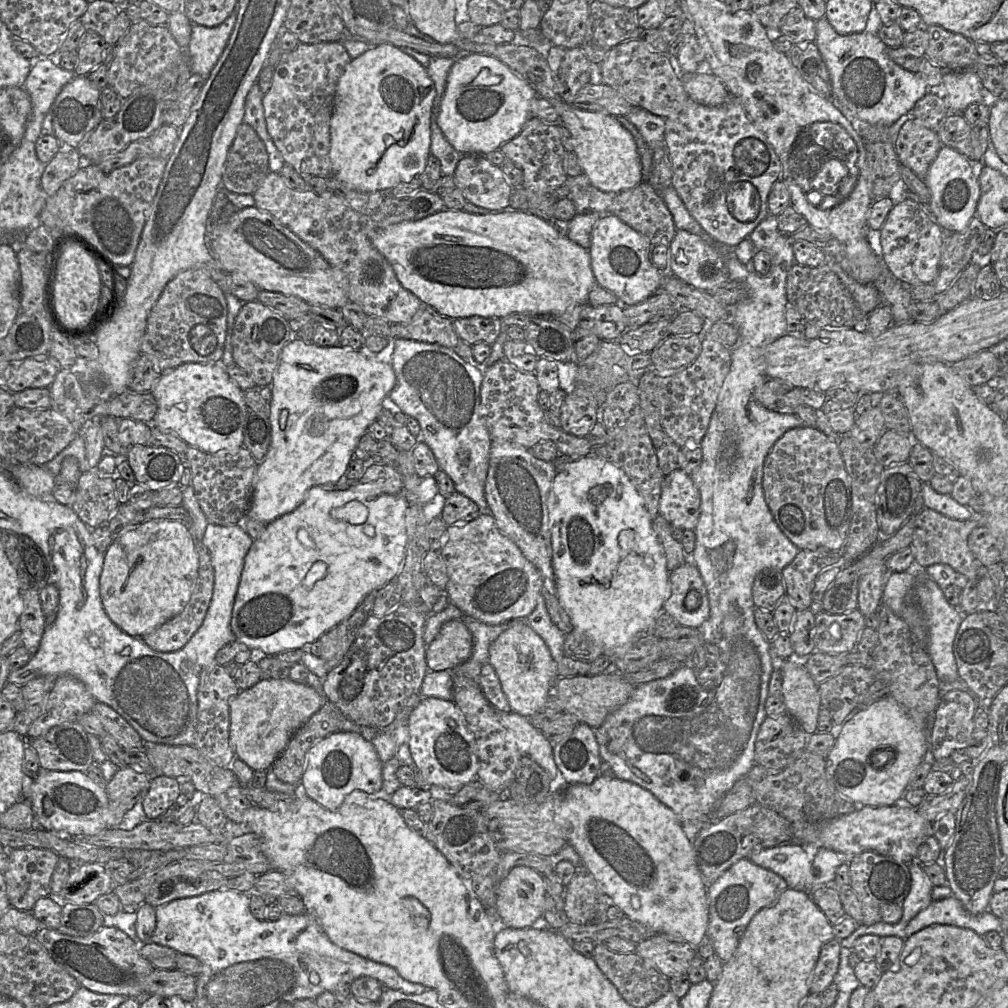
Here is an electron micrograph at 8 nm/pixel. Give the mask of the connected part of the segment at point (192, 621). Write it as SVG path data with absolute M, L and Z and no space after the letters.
M197 542L196 549L199 559L198 577L189 602L178 615L165 622L154 631L141 637L144 643L155 651L174 652L180 650L186 645L204 621L213 595L214 569L211 563L209 550L202 542Z

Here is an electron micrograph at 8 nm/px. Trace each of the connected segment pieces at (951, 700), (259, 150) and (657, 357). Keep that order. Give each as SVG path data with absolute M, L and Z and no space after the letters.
M954 689L944 693L931 727L931 750L934 760L949 758L954 750L965 749L975 730L975 698Z
M243 122L224 167L222 186L236 194L253 194L269 173L268 154L256 131Z
M701 335L669 336L651 352L652 368L657 376L673 375L694 363L701 349Z

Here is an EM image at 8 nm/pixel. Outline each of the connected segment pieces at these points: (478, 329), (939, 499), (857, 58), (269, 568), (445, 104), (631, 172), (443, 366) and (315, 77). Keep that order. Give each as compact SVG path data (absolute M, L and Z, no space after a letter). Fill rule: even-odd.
M471 316L453 320L454 329L460 340L474 345L485 342L492 345L505 329L500 318Z
M923 482L920 494L924 499L924 507L935 510L955 520L975 520L982 525L982 516L968 506L963 506L954 500L949 494L936 492L930 482Z
M823 17L816 21L814 43L831 78L830 99L848 120L890 126L908 114L915 103L930 90L917 73L904 69L890 58L889 47L877 34L863 31L841 35Z
M333 486L312 487L303 502L295 510L266 525L264 531L253 541L246 554L235 596L230 626L236 641L245 644L251 650L260 649L268 656L276 656L287 650L302 649L306 644L319 640L323 634L347 619L358 608L367 594L377 592L385 584L395 580L401 571L401 564L405 558L408 543L405 523L407 500L404 492L398 495L382 494L374 499L366 499L359 491L354 491L354 489L337 490L333 489Z
M461 54L459 57L456 58L455 63L451 67L448 76L447 76L447 82L446 82L446 89L441 101L439 114L437 116L437 124L440 127L443 135L448 140L448 142L457 150L459 153L466 155L466 154L480 154L480 155L486 155L490 152L493 152L495 150L498 150L501 148L503 144L506 142L512 140L514 137L516 137L524 125L527 123L529 118L531 117L531 105L533 100L537 97L537 93L535 90L520 76L515 74L506 64L501 62L500 60L492 57L492 56L486 56L486 55L480 55L480 54ZM482 69L489 69L490 72L493 75L497 75L502 77L501 81L498 84L493 85L482 85L477 83L477 77Z
M560 98L552 99L560 118L573 138L574 153L591 184L597 189L618 194L644 180L641 161L632 134L615 116L599 111L588 111L568 105Z
M395 339L391 366L396 383L388 396L395 405L394 408L418 421L420 440L431 449L439 468L452 479L456 492L473 500L482 512L487 511L484 489L489 468L491 438L482 415L480 396L485 369L466 362L451 348L409 339Z
M341 42L304 45L289 53L284 53L274 71L272 85L263 96L262 105L267 132L285 163L292 166L299 175L311 175L322 178L333 176L330 152L330 118L334 94L340 77L350 63L346 49Z

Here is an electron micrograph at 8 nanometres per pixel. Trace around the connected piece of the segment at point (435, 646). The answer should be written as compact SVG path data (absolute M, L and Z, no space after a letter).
M457 619L447 621L427 646L426 661L430 671L452 670L466 662L473 650L473 637Z

